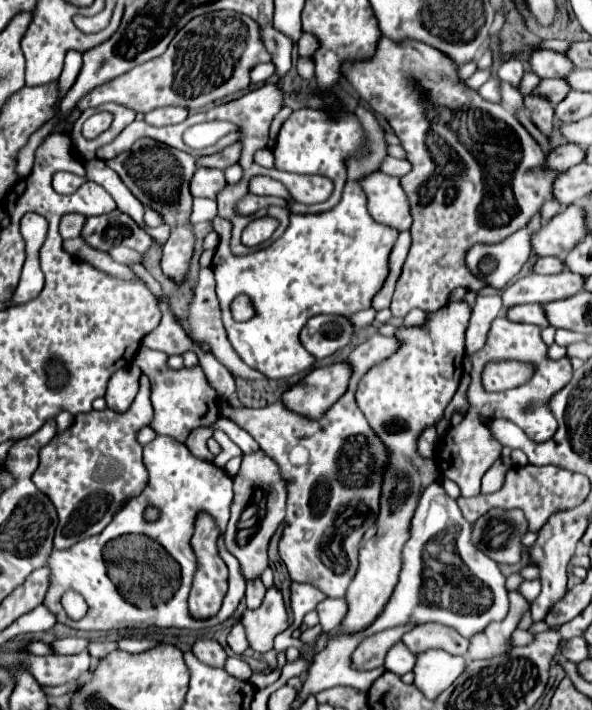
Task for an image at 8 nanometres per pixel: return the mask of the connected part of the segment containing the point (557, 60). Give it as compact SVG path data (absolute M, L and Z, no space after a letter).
M550 49L534 51L530 57L530 65L532 65L532 71L542 79L546 79L546 77L568 77L574 71L572 61L568 57L564 57L564 53L550 51Z

